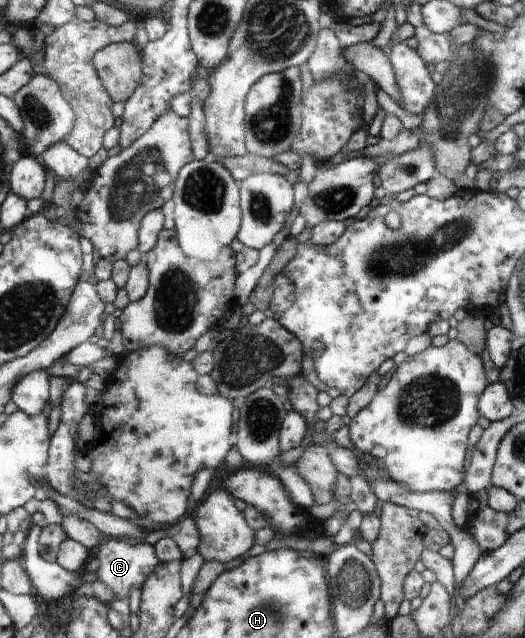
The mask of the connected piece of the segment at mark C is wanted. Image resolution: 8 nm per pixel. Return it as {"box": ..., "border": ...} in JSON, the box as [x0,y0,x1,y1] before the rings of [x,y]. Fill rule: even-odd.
{"box":[92,537,160,599],"border":[[[104,537],[96,550],[92,552],[92,557],[99,561],[99,567],[94,574],[94,578],[103,582],[107,588],[110,588],[117,599],[129,596],[129,591],[133,584],[143,584],[148,577],[155,572],[160,565],[155,546],[149,543],[143,543],[136,546],[125,544],[125,540],[112,540]]]}

